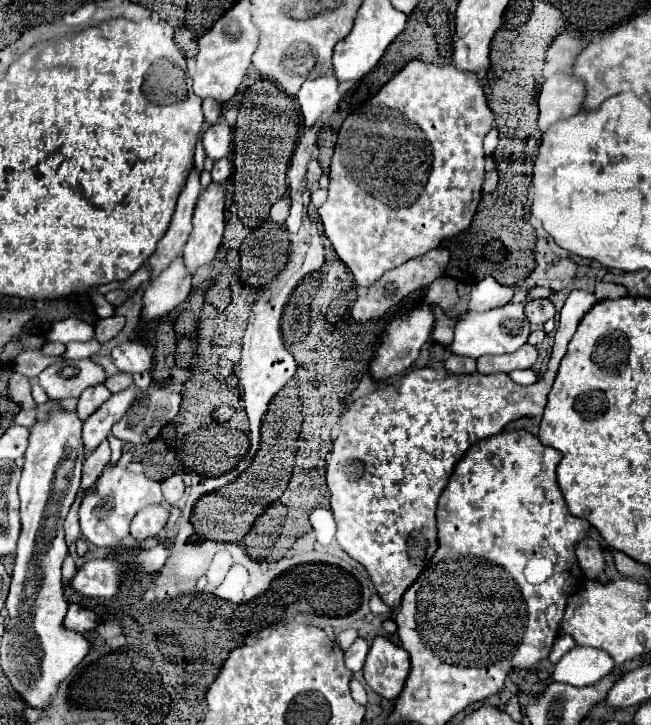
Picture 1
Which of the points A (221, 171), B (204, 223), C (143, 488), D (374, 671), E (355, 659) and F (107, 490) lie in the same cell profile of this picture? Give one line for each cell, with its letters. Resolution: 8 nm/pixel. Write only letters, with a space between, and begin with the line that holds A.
A
B
C F
D
E

